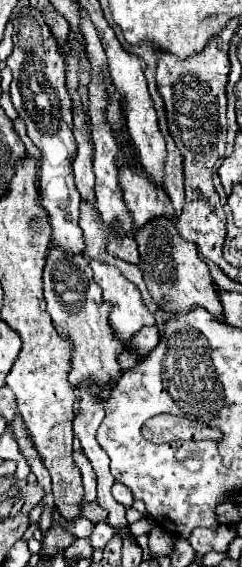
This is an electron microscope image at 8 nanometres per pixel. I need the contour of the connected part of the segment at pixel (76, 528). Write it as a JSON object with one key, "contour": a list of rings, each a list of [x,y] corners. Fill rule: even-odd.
{"contour":[[[55,510],[53,518],[59,524],[61,524],[65,529],[72,533],[76,538],[87,538],[91,535],[95,524],[90,522],[84,517],[79,517],[76,522],[67,522],[59,513]]]}

